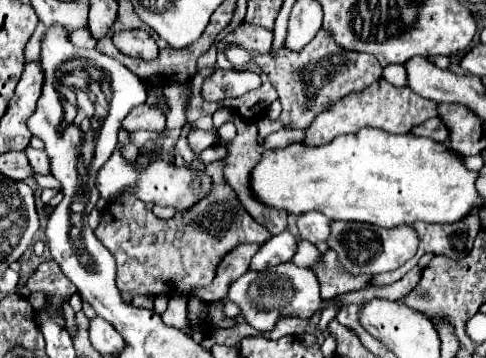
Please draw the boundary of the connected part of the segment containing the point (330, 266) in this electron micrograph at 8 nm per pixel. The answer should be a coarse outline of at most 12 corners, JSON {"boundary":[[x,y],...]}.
{"boundary":[[337,253],[323,255],[317,269],[322,298],[365,289],[373,275],[353,277]]}

